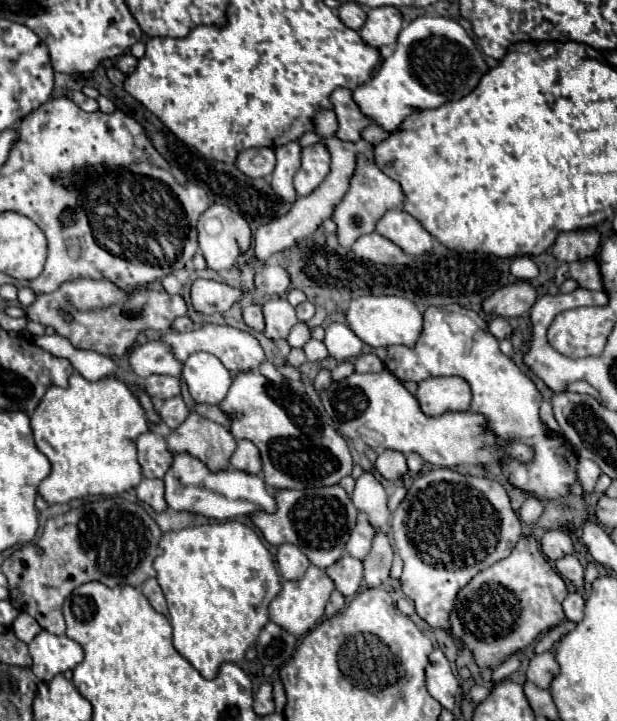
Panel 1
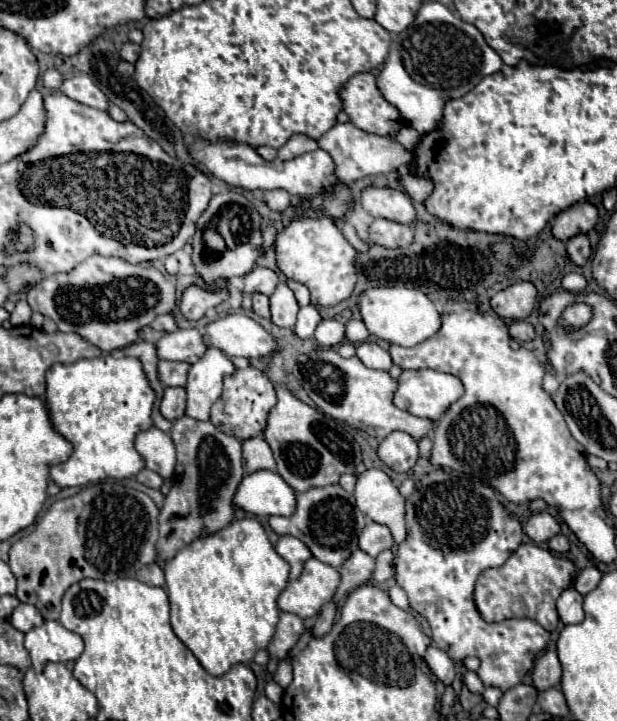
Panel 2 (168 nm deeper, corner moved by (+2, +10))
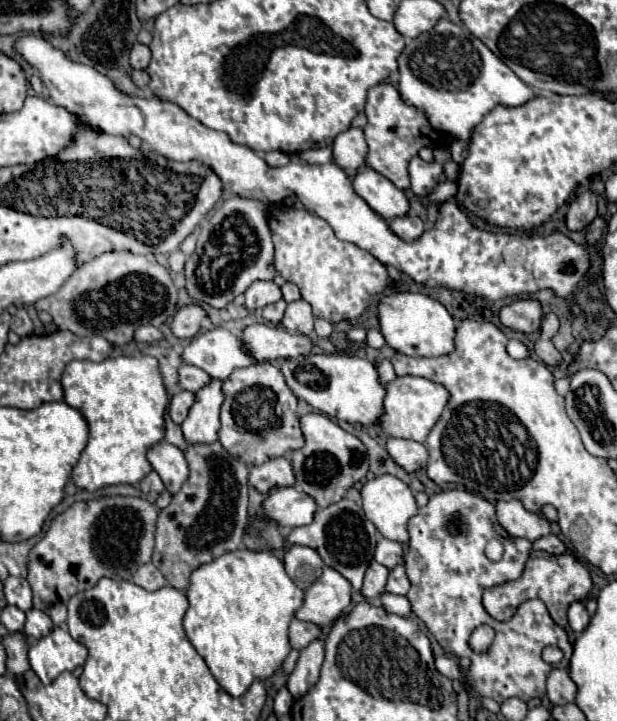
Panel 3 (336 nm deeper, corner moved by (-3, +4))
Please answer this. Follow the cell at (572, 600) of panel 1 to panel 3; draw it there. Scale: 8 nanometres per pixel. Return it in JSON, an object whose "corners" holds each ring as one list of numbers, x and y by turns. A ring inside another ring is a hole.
{"corners":[[574,602,574,604,570,604,570,608,568,608,568,622,570,622,570,628,572,628,576,634,580,634,580,632,588,626,590,614,588,614,584,602]]}

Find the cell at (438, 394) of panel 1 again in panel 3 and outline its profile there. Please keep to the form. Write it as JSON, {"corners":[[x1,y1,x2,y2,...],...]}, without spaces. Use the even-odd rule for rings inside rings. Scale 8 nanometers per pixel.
{"corners":[[402,376,394,382,386,384,386,398,384,398,384,416,382,416,382,430,396,438,412,438,416,442,426,442,430,430,442,416,446,404,450,400,450,392,428,378,420,376]]}

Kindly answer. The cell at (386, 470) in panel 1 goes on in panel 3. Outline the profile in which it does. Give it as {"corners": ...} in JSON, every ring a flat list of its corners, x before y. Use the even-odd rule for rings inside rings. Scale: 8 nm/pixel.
{"corners":[[388,438,386,450,392,456,392,460,402,466,406,472,414,474,416,470,424,468,428,462,428,450,424,444,418,444,414,440,406,438]]}

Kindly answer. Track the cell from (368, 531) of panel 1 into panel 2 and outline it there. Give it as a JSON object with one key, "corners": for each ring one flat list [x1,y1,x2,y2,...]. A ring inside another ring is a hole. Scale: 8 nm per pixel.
{"corners":[[367,522,365,530,359,536,359,548,375,558,383,550,393,550,395,542,387,526,377,524,377,522]]}

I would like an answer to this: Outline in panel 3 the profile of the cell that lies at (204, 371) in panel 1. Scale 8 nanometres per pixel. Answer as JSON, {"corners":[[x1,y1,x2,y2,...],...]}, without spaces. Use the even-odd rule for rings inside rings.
{"corners":[[212,378,196,392,196,400,182,422,182,432,188,442,216,442,220,428,220,408,224,402,222,380]]}

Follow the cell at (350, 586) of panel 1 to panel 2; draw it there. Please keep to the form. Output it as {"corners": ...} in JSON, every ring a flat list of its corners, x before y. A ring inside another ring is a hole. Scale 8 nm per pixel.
{"corners":[[355,550,351,554,351,558,341,566,339,574,341,574,341,584,337,588,335,600,343,600,353,588,365,584,367,580,371,580,373,574,373,566,375,566,375,558,371,558,369,554,365,554,363,550]]}

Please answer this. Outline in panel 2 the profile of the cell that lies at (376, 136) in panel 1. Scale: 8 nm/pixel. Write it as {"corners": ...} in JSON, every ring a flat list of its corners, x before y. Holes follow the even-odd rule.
{"corners":[[403,126,401,130,395,135,395,141,399,142,407,150,413,151,419,144,422,135,418,133,415,129,409,126]]}

